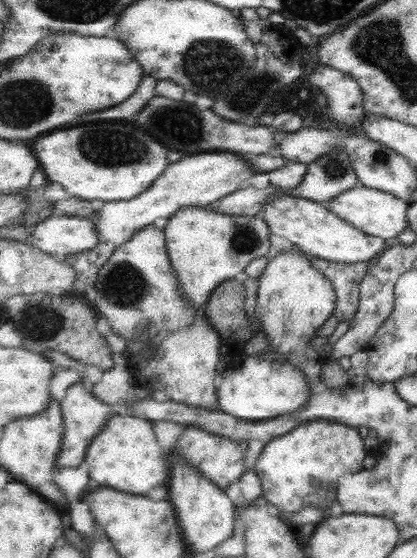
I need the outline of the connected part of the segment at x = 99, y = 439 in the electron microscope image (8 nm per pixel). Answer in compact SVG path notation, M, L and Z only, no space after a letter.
M113 414L105 422L99 434L95 434L89 442L83 464L87 466L87 474L93 482L131 496L145 496L151 488L167 486L169 478L169 466L161 460L161 448L157 444L157 438L153 436L151 422L133 418L131 414Z

